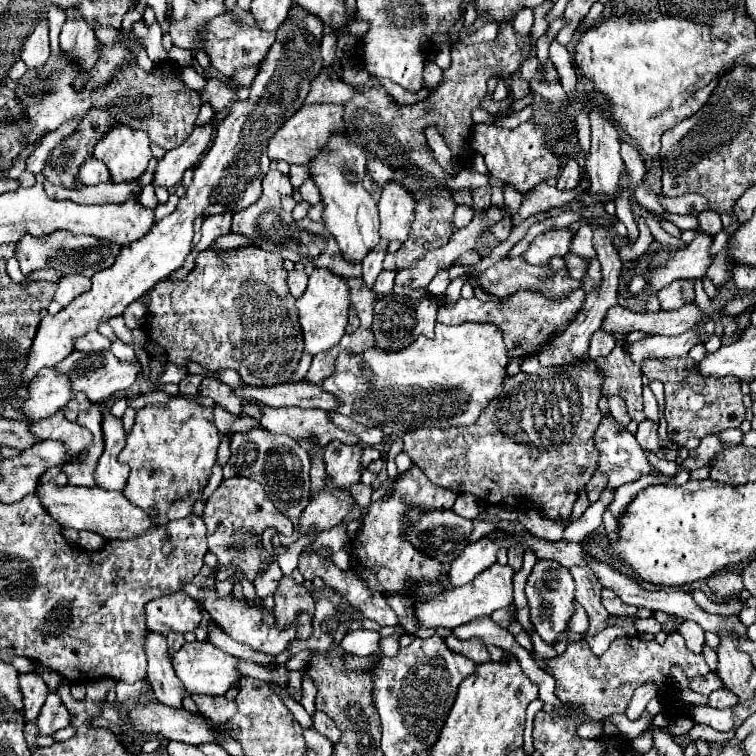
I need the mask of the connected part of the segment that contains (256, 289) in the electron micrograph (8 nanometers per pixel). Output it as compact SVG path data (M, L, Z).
M254 246L222 252L206 249L198 255L194 271L190 271L184 281L160 281L160 285L148 293L148 339L162 345L168 361L180 367L192 359L210 371L222 367L236 369L246 385L272 387L288 383L304 353L304 339L298 323L296 297L288 291L286 277L284 259L278 253L266 253Z

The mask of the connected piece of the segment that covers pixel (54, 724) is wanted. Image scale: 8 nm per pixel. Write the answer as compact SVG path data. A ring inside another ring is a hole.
M48 693L48 699L44 703L44 709L40 711L38 717L38 727L42 735L54 735L58 729L64 729L70 725L70 713L56 697L56 693Z

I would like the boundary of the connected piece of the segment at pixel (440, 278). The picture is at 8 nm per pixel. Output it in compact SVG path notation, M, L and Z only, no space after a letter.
M440 271L440 273L436 273L436 277L430 281L430 285L428 285L426 289L428 289L432 295L444 295L448 283L450 283L448 271Z

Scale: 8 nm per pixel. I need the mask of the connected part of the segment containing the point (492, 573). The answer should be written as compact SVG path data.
M494 563L492 567L488 567L486 571L482 571L474 581L470 581L464 587L456 587L456 589L448 589L448 593L438 593L436 597L418 597L412 605L414 611L414 619L418 623L418 627L460 627L466 625L478 617L486 617L490 613L494 613L496 609L502 609L506 605L512 603L512 569L508 565L500 565Z

